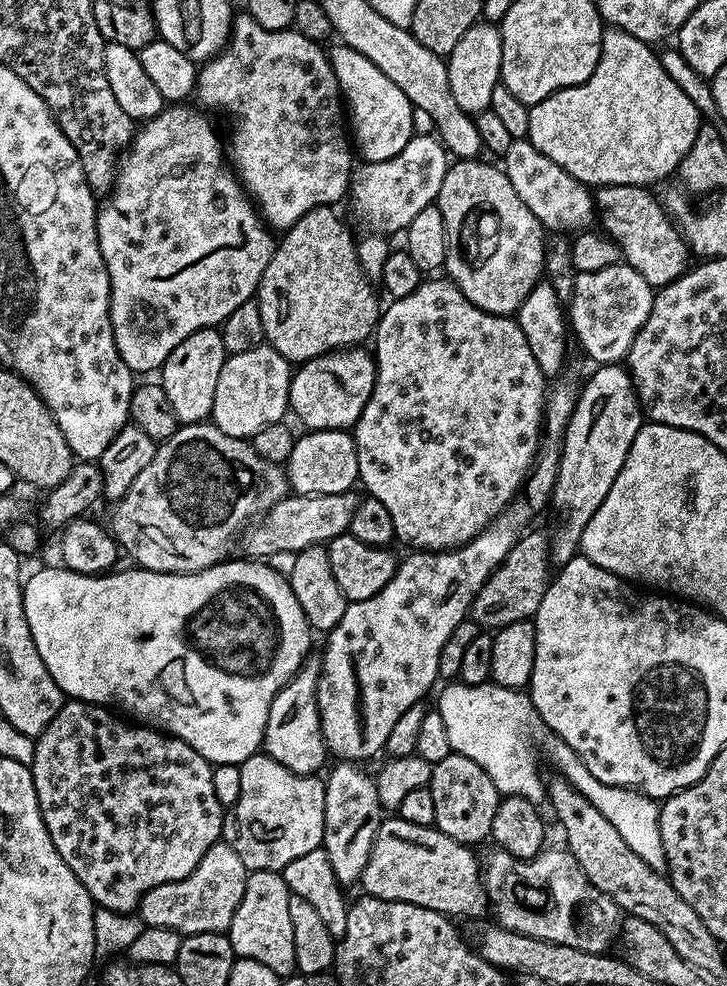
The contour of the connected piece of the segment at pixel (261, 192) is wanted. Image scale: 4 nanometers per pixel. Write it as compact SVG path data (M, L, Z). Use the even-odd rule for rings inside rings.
M247 14L237 15L232 21L232 34L229 36L224 49L197 71L194 96L195 99L201 100L199 103L205 109L221 108L222 111L229 112L232 115L232 145L230 143L227 145L226 156L230 161L232 171L236 173L236 179L244 185L244 191L252 197L265 225L269 229L277 230L276 228L280 228L279 230L286 230L290 226L294 226L294 222L298 222L298 218L302 218L302 214L306 214L318 206L335 205L338 203L336 201L343 195L344 197L347 195L354 172L354 163L352 164L352 154L354 156L354 152L346 129L346 116L340 88L334 70L331 68L331 62L328 60L328 53L317 41L286 28L266 30L262 26L258 26L258 22L254 22L252 16Z

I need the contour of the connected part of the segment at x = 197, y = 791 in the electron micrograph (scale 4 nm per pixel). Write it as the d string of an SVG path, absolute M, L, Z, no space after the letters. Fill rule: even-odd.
M69 699L62 706L62 710L54 714L54 722L46 726L43 734L35 737L36 749L30 767L40 813L58 854L62 854L62 862L66 862L66 866L74 870L78 882L86 886L86 890L92 896L93 905L132 914L139 909L140 899L150 890L154 890L154 886L162 886L166 882L178 882L186 878L194 870L194 866L198 866L198 862L202 862L202 854L206 854L206 850L210 850L210 846L214 846L221 839L226 808L214 794L213 765L209 764L206 758L202 758L202 754L198 754L194 746L182 742L176 736L169 736L166 732L149 728L139 722L127 724L119 718L124 719L107 707L88 704L84 700Z

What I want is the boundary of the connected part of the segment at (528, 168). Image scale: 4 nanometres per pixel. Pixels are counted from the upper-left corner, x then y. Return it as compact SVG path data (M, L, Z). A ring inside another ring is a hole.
M526 138L513 140L510 149L504 153L502 162L518 198L525 202L545 229L577 232L593 225L591 222L595 221L596 211L591 191L572 175L567 174L566 170L562 170L556 162L550 161L550 158L538 151Z

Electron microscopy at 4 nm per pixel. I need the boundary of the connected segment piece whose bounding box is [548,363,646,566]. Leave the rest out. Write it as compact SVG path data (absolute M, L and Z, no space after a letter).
M623 363L602 364L591 369L592 377L579 389L576 405L560 445L560 465L552 487L551 507L556 507L556 525L550 528L548 555L553 565L570 562L577 555L582 530L594 518L594 510L602 506L618 470L634 446L638 430L646 422L636 397L634 382Z

